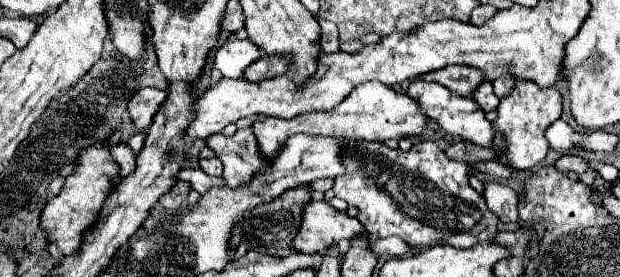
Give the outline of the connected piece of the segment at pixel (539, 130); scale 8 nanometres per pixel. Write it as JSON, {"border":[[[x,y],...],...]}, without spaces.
{"border":[[[516,81],[516,87],[510,97],[502,99],[498,105],[498,117],[492,121],[496,135],[492,141],[492,149],[496,157],[504,159],[508,167],[516,171],[526,171],[536,167],[544,161],[548,153],[548,141],[544,137],[544,131],[560,119],[562,113],[562,97],[556,89],[538,89],[534,83]]]}

